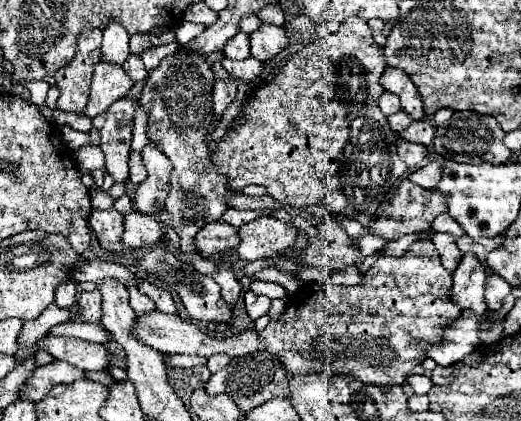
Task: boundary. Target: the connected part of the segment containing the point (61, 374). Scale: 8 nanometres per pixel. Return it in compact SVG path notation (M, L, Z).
M52 361L50 365L36 367L32 371L32 375L24 381L24 389L20 389L18 397L38 403L48 395L48 391L54 385L62 385L62 383L70 385L82 377L84 377L82 369L72 367L70 363L64 363L64 361Z

